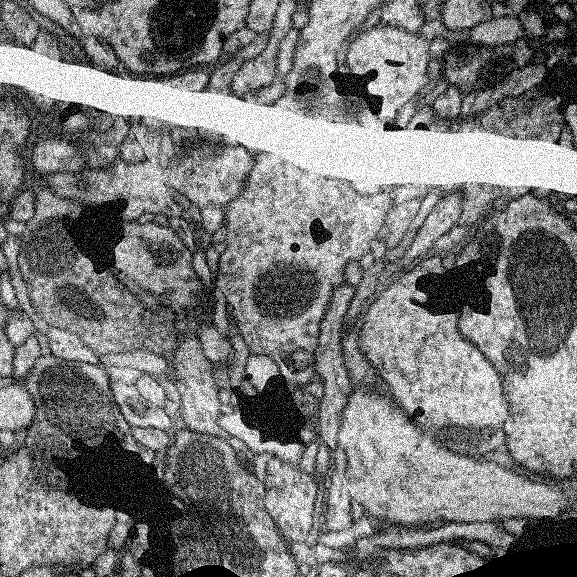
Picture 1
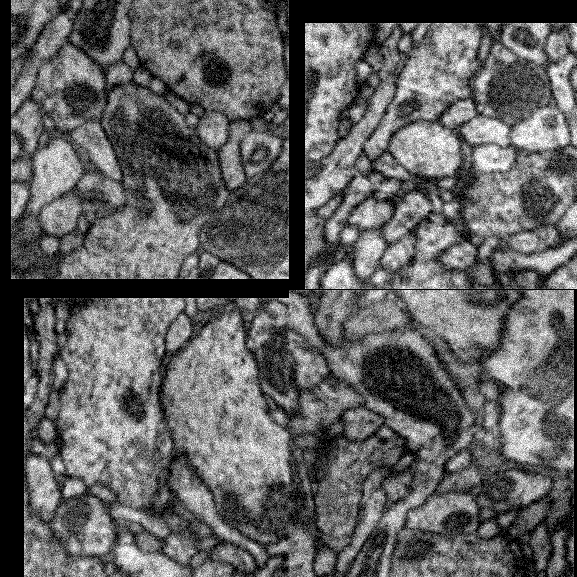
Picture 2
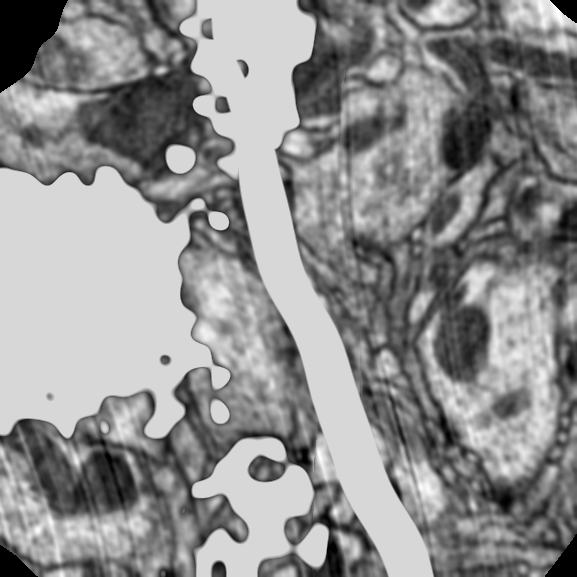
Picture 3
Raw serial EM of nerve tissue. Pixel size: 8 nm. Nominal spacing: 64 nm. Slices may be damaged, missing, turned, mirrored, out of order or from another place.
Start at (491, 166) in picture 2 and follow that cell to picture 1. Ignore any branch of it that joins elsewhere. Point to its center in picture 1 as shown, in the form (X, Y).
(493, 32)

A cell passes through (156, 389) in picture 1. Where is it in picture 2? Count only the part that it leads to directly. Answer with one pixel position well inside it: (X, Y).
(214, 129)

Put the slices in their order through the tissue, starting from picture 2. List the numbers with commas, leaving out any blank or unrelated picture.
2, 3, 1

